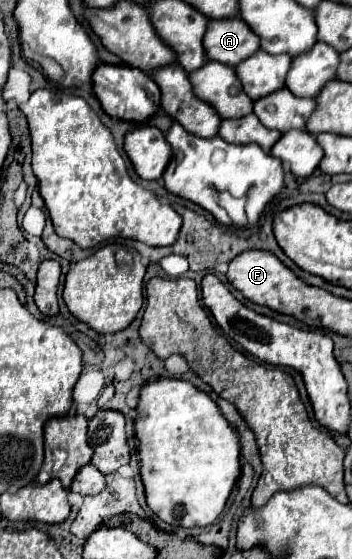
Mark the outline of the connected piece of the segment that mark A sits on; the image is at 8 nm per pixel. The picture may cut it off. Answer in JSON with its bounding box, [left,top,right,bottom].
[205,19,261,65]

